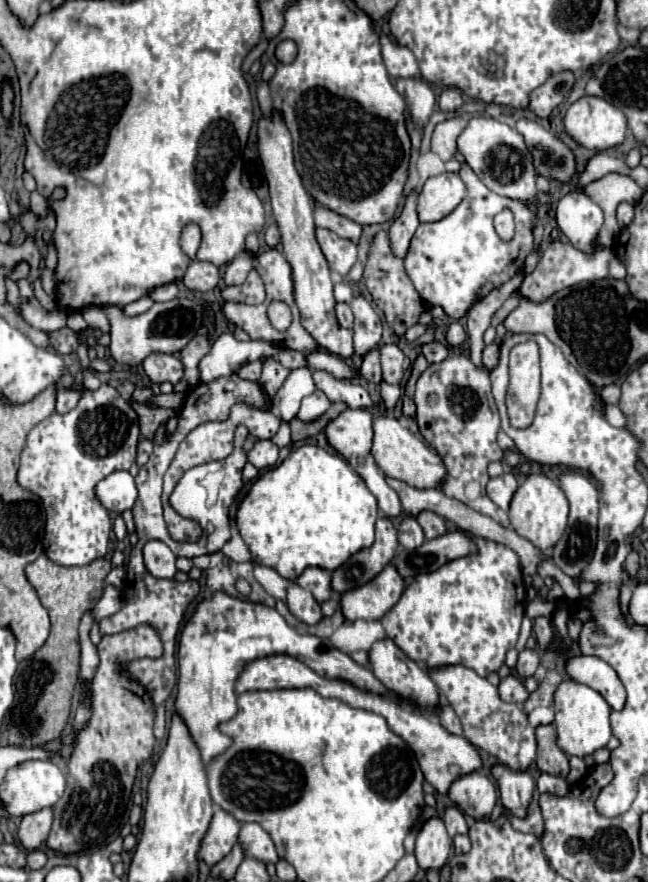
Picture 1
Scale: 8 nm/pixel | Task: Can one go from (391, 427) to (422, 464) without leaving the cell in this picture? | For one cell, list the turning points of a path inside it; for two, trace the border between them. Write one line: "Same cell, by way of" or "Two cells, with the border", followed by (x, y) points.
Same cell, by way of (400, 450)

